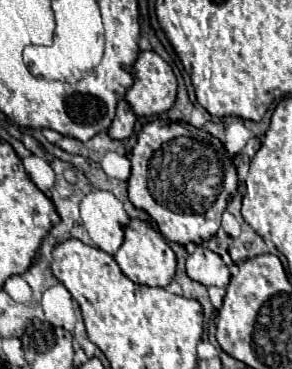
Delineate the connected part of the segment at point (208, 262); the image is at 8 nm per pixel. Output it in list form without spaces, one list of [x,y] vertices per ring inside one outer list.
[[[197,245],[195,253],[191,253],[187,257],[187,275],[205,287],[209,287],[209,285],[227,287],[227,283],[229,283],[227,265],[223,263],[223,259],[217,253],[207,249],[205,245]]]

